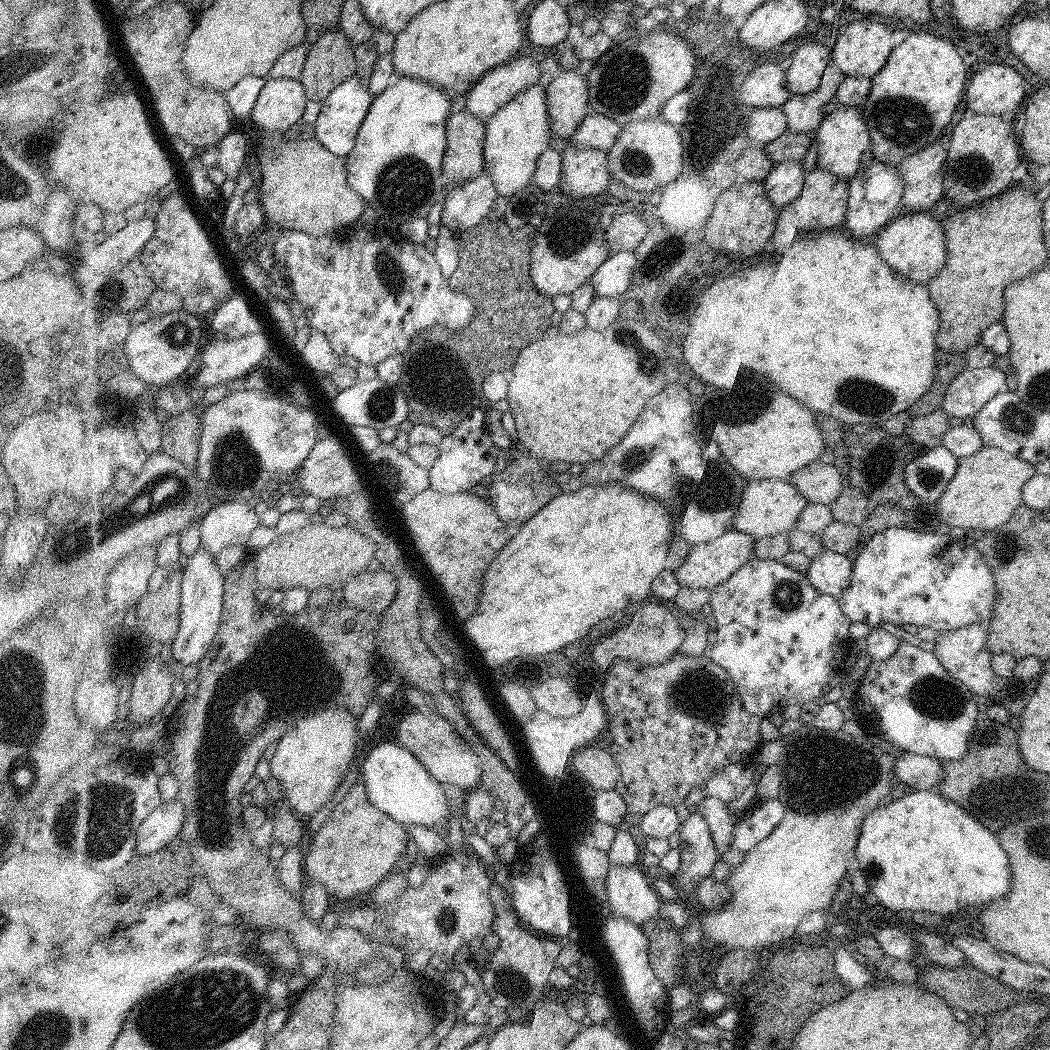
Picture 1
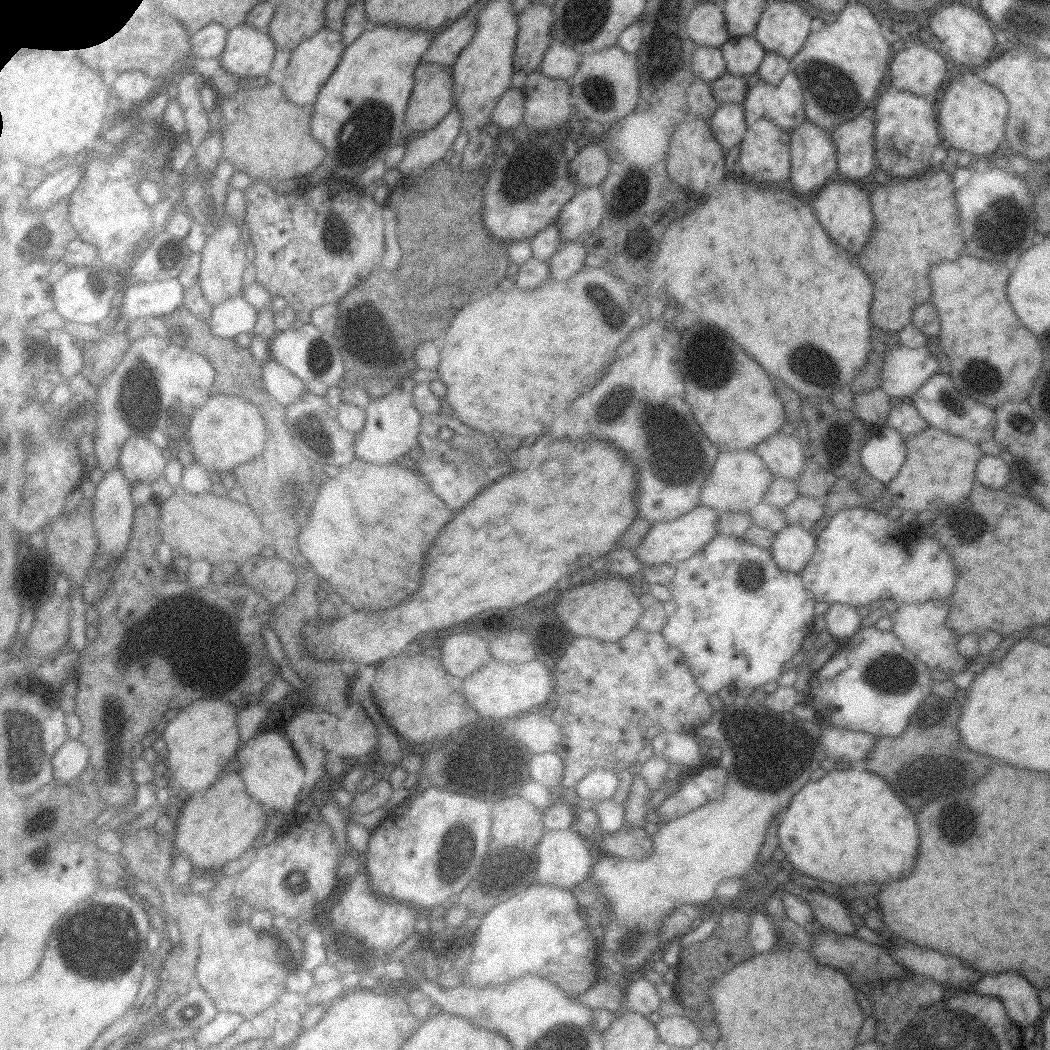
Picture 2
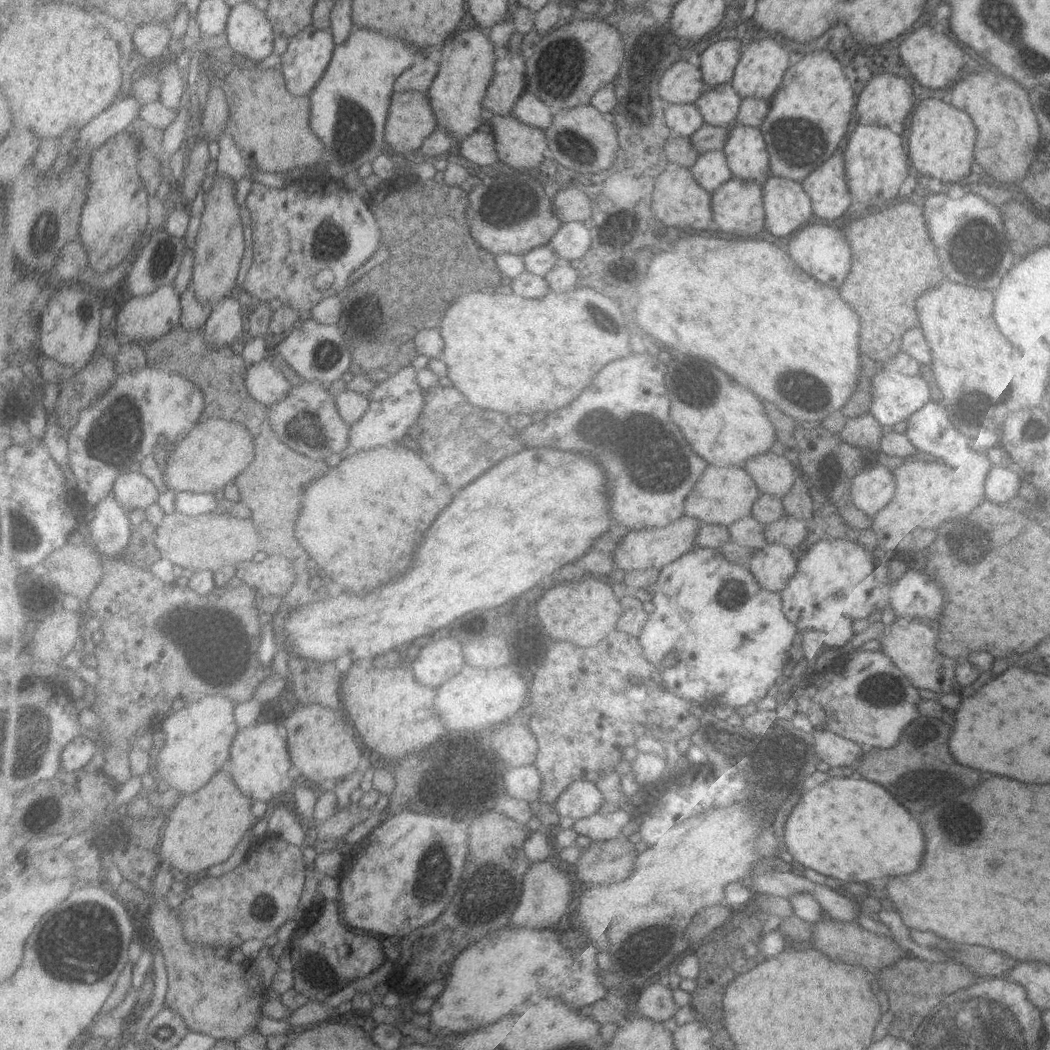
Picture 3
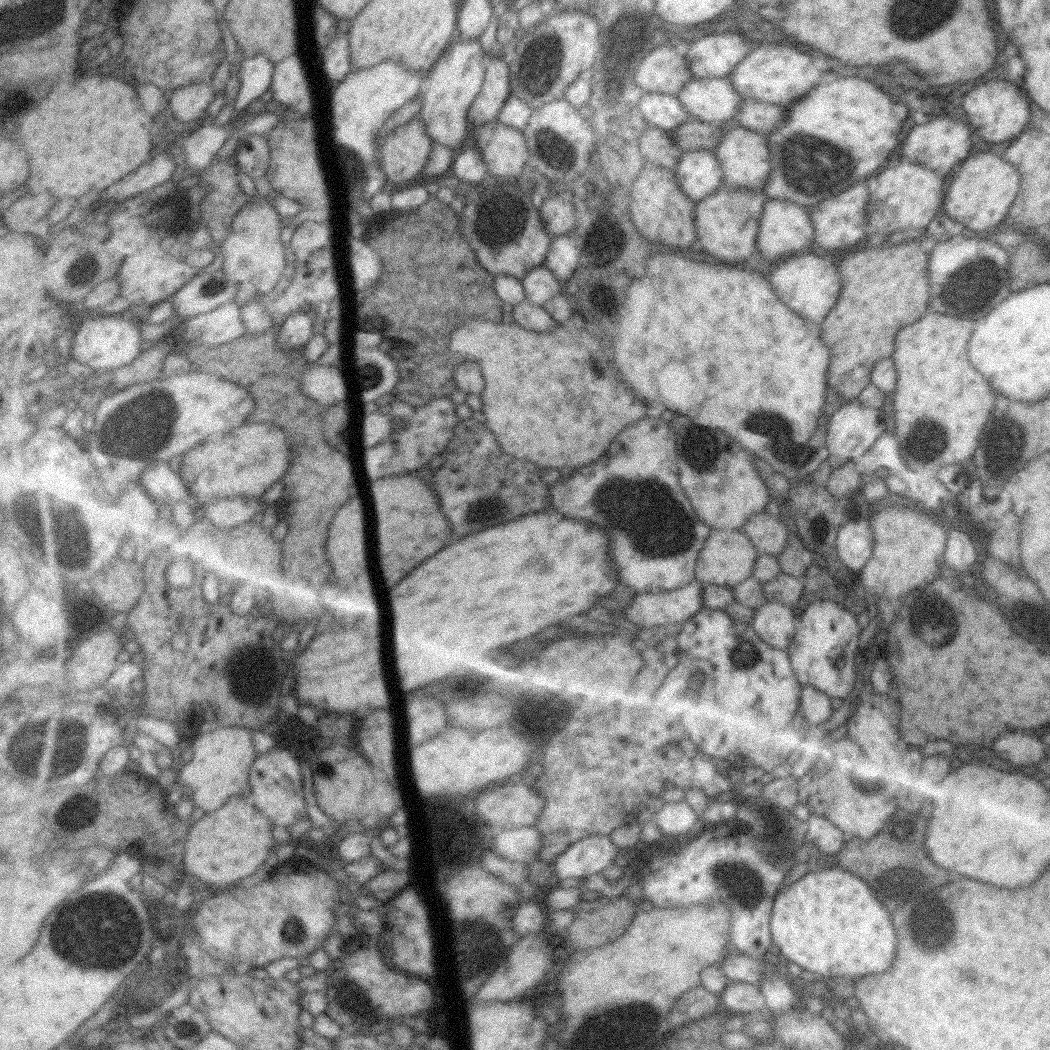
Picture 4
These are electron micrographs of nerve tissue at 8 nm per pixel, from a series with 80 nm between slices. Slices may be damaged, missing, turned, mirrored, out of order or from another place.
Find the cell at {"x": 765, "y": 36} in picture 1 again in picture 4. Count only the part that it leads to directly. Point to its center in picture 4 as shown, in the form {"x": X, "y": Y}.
{"x": 691, "y": 1}

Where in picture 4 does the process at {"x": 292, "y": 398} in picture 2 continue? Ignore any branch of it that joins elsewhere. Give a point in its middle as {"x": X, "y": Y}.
{"x": 331, "y": 388}

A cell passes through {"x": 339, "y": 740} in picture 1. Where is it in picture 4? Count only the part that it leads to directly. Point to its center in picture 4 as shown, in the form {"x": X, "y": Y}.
{"x": 221, "y": 767}

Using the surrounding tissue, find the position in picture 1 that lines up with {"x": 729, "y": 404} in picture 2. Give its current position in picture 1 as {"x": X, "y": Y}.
{"x": 751, "y": 438}

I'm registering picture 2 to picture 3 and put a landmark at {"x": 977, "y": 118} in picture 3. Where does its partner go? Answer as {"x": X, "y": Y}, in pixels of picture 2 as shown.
{"x": 1011, "y": 97}

